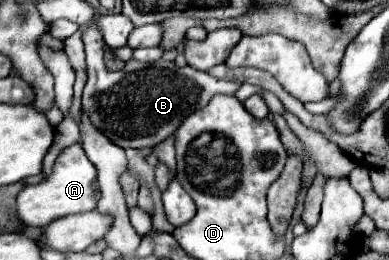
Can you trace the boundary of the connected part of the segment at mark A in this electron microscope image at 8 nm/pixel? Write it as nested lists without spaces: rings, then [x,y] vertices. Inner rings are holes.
[[[74,143],[58,155],[50,177],[46,177],[38,185],[26,185],[18,193],[16,211],[18,211],[18,217],[24,227],[42,227],[64,215],[92,211],[96,207],[96,203],[98,203],[98,183],[96,183],[94,165],[86,159],[82,145]]]

